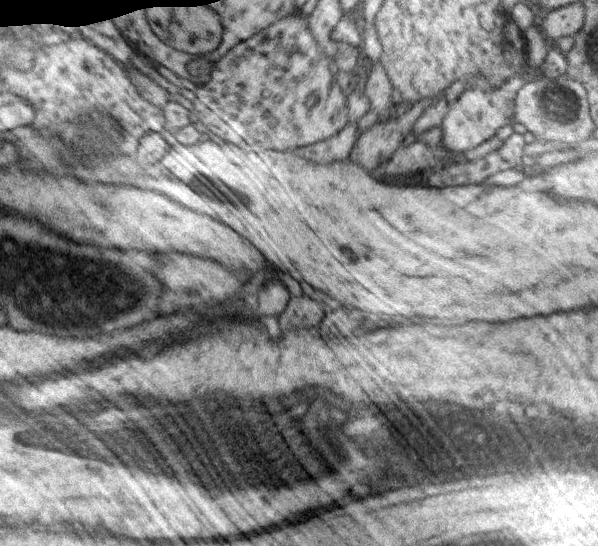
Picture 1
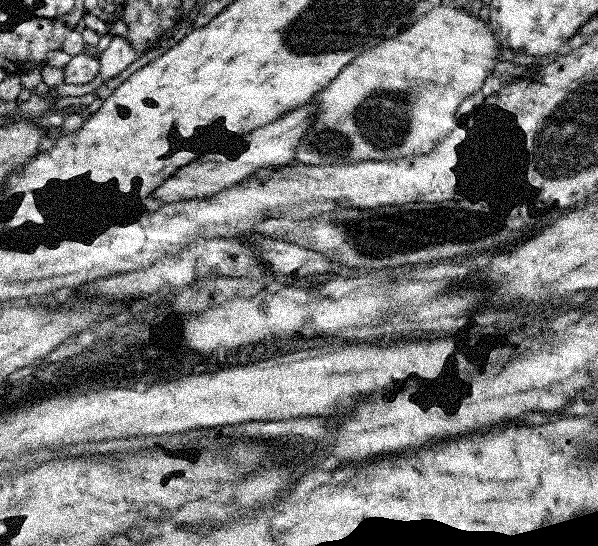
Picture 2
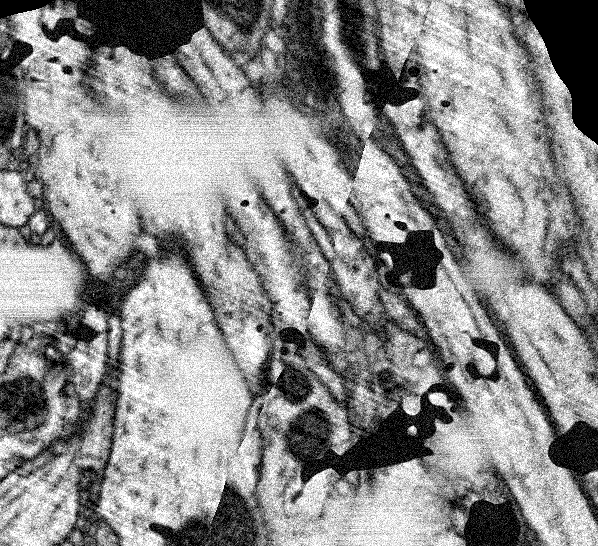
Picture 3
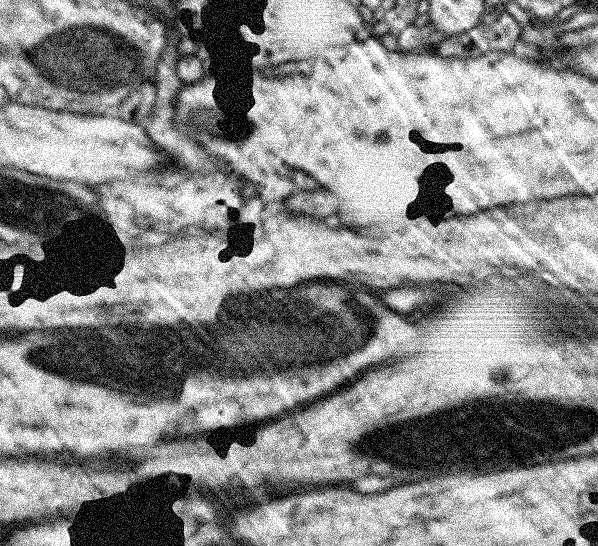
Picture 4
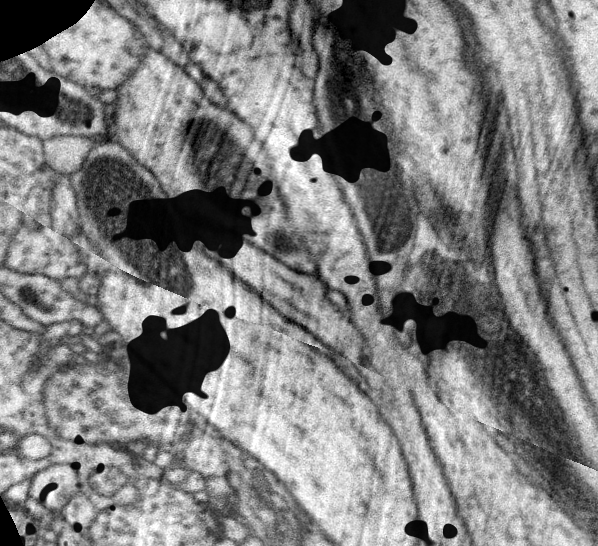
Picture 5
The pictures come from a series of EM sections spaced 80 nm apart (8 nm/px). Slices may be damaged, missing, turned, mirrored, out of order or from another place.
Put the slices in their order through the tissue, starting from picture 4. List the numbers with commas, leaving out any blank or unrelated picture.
4, 1, 5, 2, 3

